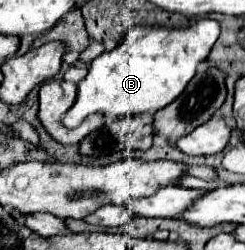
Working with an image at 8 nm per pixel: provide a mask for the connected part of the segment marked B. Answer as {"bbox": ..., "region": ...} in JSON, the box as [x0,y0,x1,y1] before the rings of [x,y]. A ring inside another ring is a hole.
{"bbox":[63,17,219,127],"region":[[[209,17],[197,19],[195,23],[191,23],[187,27],[159,27],[159,25],[135,25],[135,27],[131,27],[129,33],[125,35],[125,39],[113,51],[105,51],[103,55],[99,55],[91,63],[87,77],[83,81],[79,81],[79,85],[77,85],[79,87],[77,101],[71,107],[71,111],[67,111],[69,115],[63,117],[63,125],[65,127],[77,127],[91,113],[103,113],[109,119],[123,117],[123,115],[157,113],[159,109],[163,109],[165,105],[169,105],[171,101],[175,101],[183,93],[187,83],[195,77],[197,65],[207,59],[217,37],[219,37],[219,23],[209,19]]]}

